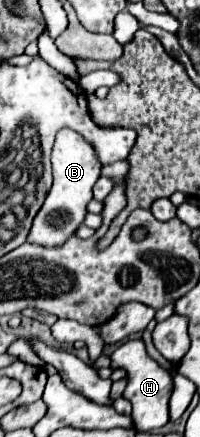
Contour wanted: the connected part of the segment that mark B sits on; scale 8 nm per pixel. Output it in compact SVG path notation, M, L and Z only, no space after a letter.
M62 128L56 136L52 168L54 168L54 184L46 196L44 206L36 214L26 240L28 244L38 244L46 248L62 246L82 226L84 216L88 212L86 206L92 200L92 188L102 172L102 162L98 160L96 150L88 140L84 140L78 132L70 128Z

